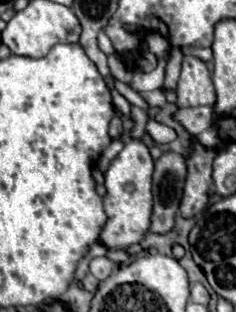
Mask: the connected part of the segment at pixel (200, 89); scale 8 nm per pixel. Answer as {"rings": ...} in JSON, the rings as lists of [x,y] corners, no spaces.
{"rings":[[[186,55],[182,61],[182,73],[176,87],[178,107],[194,107],[194,105],[214,105],[216,93],[210,71],[204,61],[198,57]]]}

